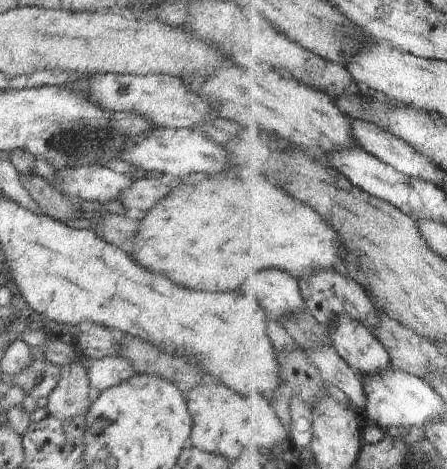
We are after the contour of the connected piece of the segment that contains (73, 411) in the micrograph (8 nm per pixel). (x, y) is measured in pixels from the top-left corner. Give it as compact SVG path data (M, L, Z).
M84 359L61 367L61 380L46 398L46 413L57 420L85 416L92 405L89 398L90 382Z

